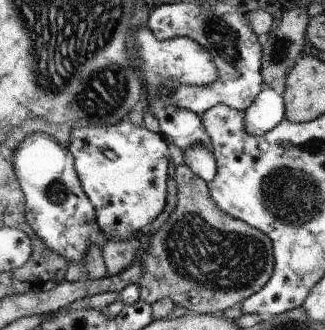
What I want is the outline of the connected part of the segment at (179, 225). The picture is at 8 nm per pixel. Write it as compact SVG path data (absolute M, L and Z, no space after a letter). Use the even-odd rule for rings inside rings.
M186 164L176 167L173 178L178 190L176 208L154 235L145 239L142 233L132 239L102 244L108 276L132 265L144 243L148 243L148 251L142 259L144 273L137 283L140 300L154 305L160 299L172 299L175 306L186 307L197 314L222 313L268 283L275 263L272 242L262 231L220 211L208 193L206 181L196 177ZM188 291L196 291L200 299L196 303L186 299Z

